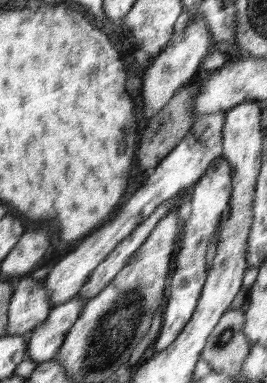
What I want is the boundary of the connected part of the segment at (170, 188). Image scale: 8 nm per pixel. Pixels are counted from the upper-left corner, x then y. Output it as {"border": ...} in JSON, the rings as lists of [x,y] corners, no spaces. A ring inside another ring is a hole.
{"border":[[[226,111],[212,112],[195,120],[195,127],[179,142],[167,157],[150,171],[149,178],[127,200],[125,204],[113,215],[111,221],[101,226],[96,233],[90,234],[83,242],[80,242],[71,254],[67,254],[61,262],[55,264],[55,268],[49,272],[43,282],[52,300],[52,306],[63,305],[71,300],[88,281],[89,275],[103,262],[107,255],[120,242],[129,236],[139,223],[142,223],[164,200],[175,196],[180,190],[187,189],[195,184],[211,168],[213,162],[221,156],[221,128],[224,128]]]}

